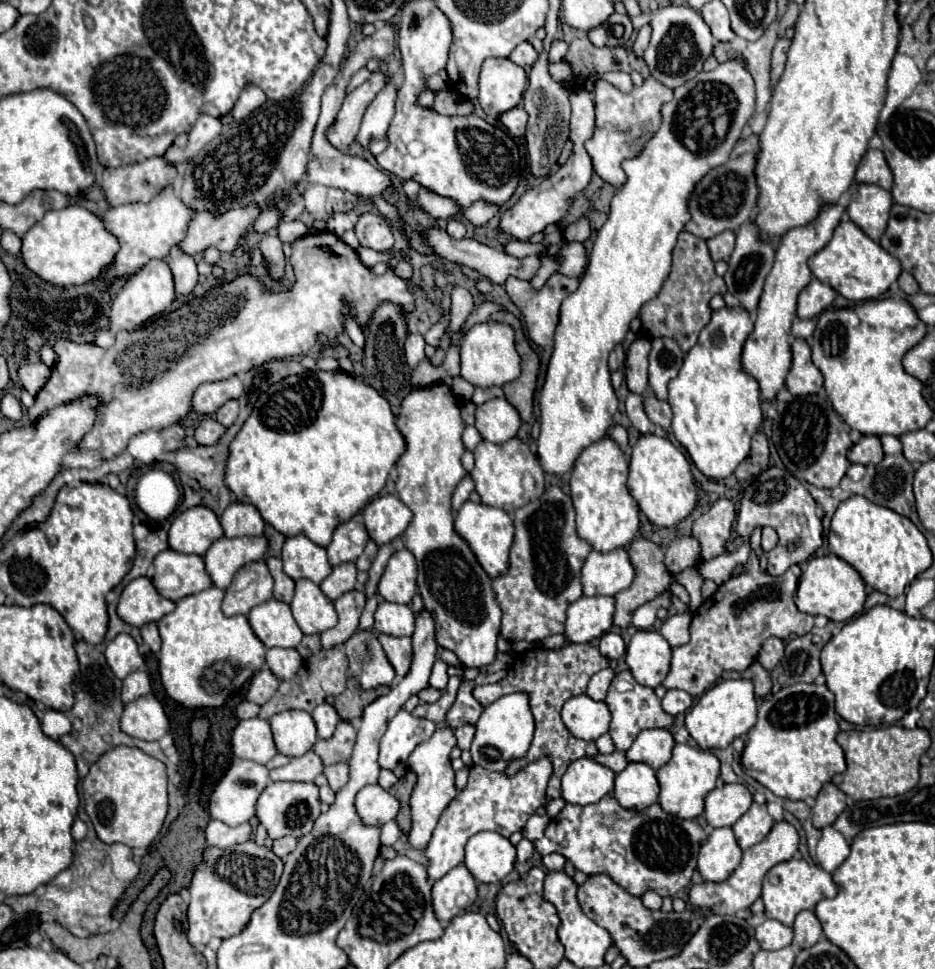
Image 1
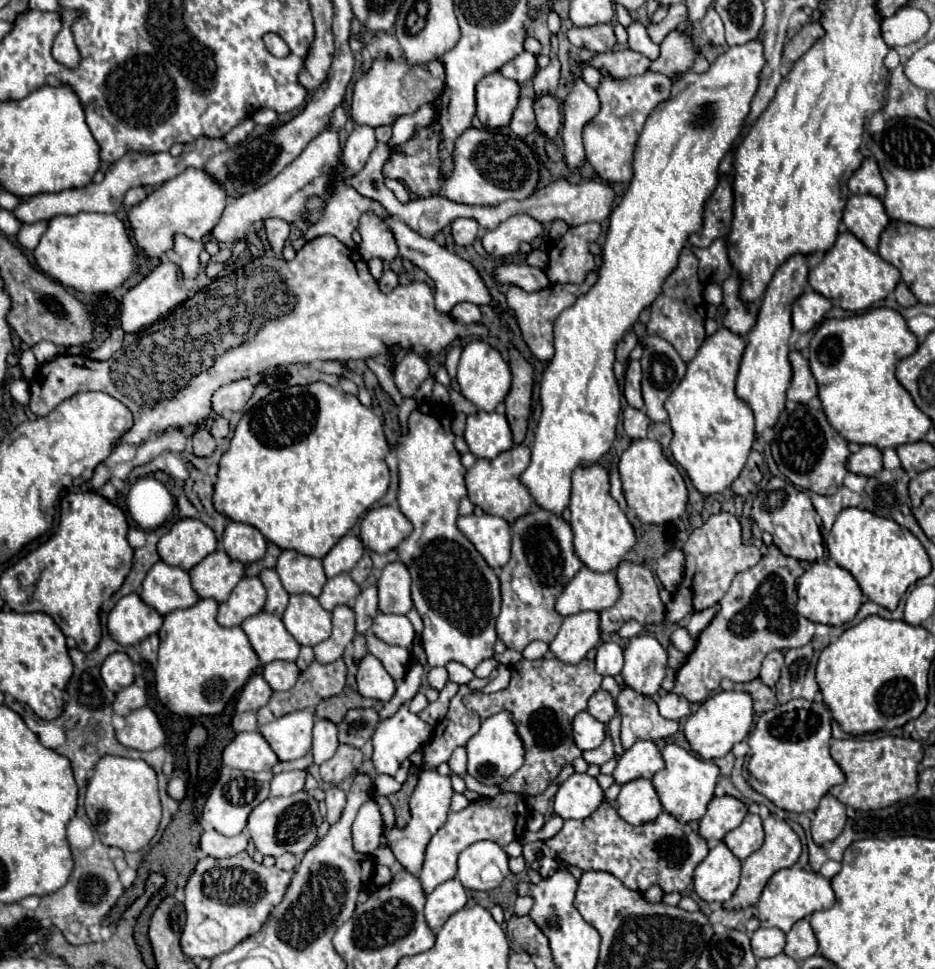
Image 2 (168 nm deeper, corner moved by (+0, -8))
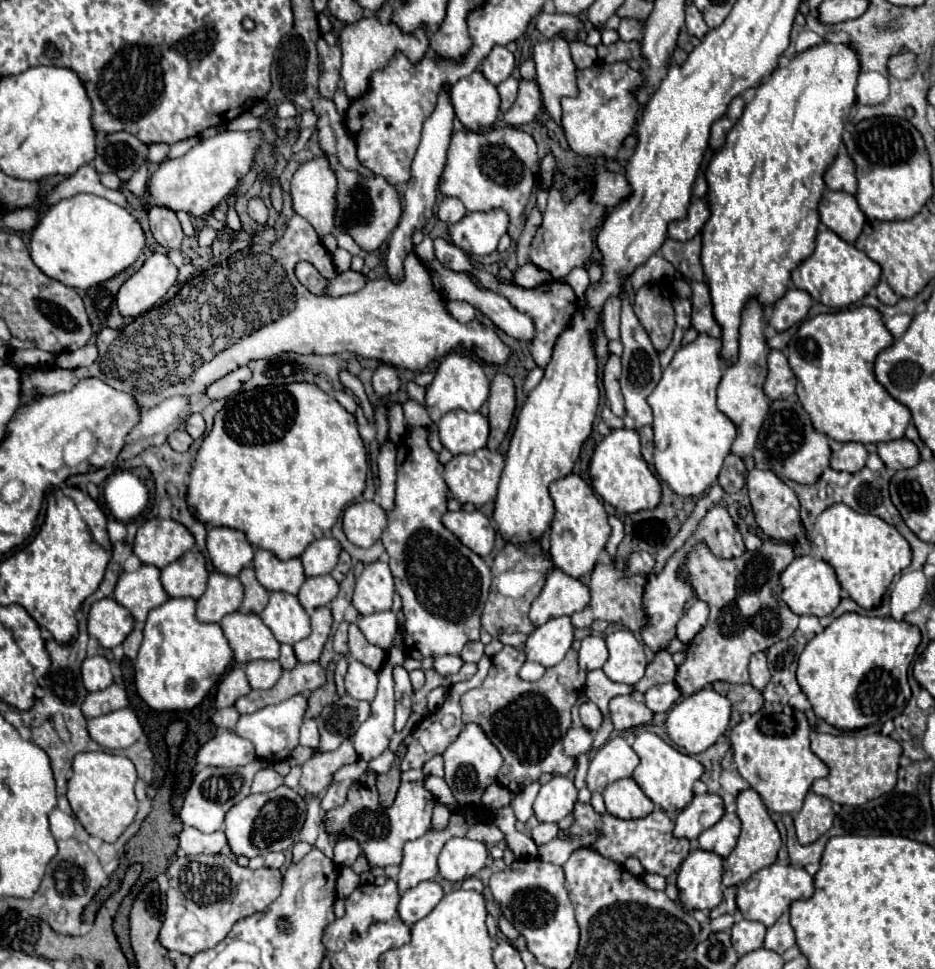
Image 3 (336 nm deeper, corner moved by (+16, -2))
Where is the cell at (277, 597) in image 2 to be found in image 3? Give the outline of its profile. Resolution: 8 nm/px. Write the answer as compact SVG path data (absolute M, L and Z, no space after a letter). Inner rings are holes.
M246 567L244 571L240 571L238 579L244 585L244 599L242 599L242 605L240 605L240 613L260 615L264 611L264 607L268 605L268 599L270 599L268 591L256 581L252 567Z

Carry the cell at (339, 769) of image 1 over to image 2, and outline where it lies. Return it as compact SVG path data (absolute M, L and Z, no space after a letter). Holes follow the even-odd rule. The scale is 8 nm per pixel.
M332 785L332 787L326 791L326 807L328 807L326 819L328 819L330 823L336 823L338 817L340 817L340 813L342 813L342 809L344 809L344 805L346 805L346 791L342 791L340 787Z

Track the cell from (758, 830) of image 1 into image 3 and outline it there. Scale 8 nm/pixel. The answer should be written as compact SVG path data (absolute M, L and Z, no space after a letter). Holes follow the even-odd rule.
M726 813L716 825L706 829L698 837L698 847L704 851L714 851L720 857L728 857L736 847L740 835L740 819L734 813Z

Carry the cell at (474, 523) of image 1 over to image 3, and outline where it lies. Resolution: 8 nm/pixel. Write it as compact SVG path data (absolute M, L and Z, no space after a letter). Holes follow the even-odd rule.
M460 509L456 513L448 511L442 517L442 523L448 531L452 531L476 555L486 557L494 549L496 531L494 531L490 519L484 513L480 513L478 509L476 511Z

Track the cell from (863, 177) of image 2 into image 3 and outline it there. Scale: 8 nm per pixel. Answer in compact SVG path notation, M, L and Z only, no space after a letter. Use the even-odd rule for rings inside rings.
M842 147L834 163L824 173L824 183L832 191L856 193L856 169L852 167L852 159L848 159L846 149Z

